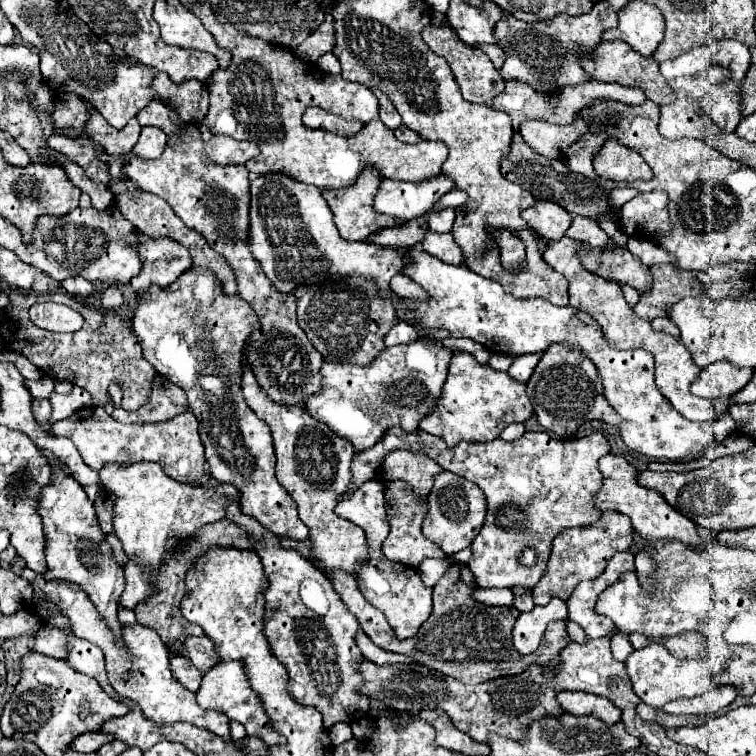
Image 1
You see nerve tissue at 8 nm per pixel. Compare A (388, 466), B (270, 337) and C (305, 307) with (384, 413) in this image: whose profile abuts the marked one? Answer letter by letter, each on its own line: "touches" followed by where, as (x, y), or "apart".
A: apart
B: touches (320, 383)
C: touches (356, 364)

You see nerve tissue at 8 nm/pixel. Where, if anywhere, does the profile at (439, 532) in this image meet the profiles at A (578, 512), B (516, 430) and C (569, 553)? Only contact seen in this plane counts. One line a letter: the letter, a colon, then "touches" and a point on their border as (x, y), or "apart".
A: touches (483, 494)
B: apart
C: apart

